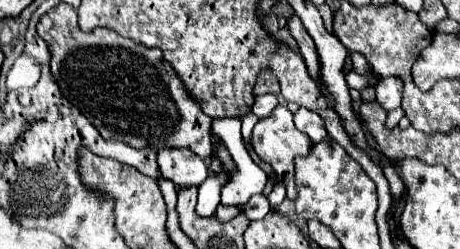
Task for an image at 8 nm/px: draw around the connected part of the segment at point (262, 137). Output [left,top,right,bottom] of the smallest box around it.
[251,105,311,199]

